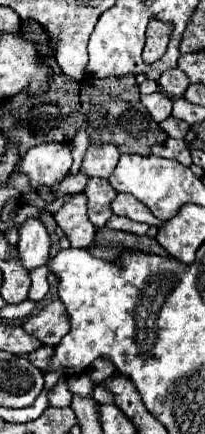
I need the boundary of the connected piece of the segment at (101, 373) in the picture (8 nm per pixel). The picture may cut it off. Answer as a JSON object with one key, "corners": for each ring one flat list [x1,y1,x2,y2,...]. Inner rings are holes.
{"corners":[[97,359,93,365,91,365,91,381,97,385,105,379,109,379,111,375,115,373,115,367,111,367,109,361,103,361,103,359]]}

